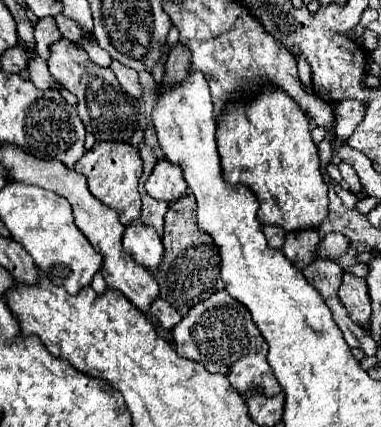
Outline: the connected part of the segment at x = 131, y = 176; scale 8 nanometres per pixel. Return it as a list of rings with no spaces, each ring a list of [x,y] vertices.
[[[99,142],[89,152],[83,154],[75,170],[87,176],[89,192],[99,202],[115,210],[119,214],[121,224],[133,224],[135,220],[139,220],[141,198],[139,198],[137,186],[139,186],[139,176],[143,172],[143,162],[137,148],[133,148],[131,144],[121,144],[121,142]]]

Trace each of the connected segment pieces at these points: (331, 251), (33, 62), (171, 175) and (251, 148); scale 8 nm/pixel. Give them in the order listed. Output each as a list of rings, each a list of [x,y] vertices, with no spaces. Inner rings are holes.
[[[327,234],[317,248],[317,254],[325,254],[331,260],[341,258],[351,248],[351,240],[345,234]]]
[[[31,56],[31,60],[29,60],[29,76],[31,76],[31,82],[41,90],[57,86],[57,80],[51,78],[51,74],[47,70],[47,62],[43,58],[39,58],[39,56]]]
[[[157,160],[151,176],[145,182],[145,190],[149,196],[157,200],[173,202],[187,190],[187,182],[183,180],[183,170],[179,170],[179,166],[167,160]]]
[[[263,90],[251,106],[235,106],[235,110],[227,110],[229,114],[223,116],[217,124],[217,148],[221,156],[221,168],[225,182],[247,186],[257,202],[257,220],[261,224],[281,226],[285,230],[315,230],[329,216],[329,198],[327,198],[327,184],[323,182],[323,174],[319,168],[317,146],[309,134],[309,120],[299,110],[293,98],[283,94],[283,90]]]

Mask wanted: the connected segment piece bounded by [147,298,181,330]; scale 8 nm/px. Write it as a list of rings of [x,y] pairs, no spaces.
[[[155,298],[155,300],[151,302],[151,308],[149,308],[147,316],[159,320],[161,326],[167,328],[167,330],[171,330],[171,328],[179,322],[179,318],[181,318],[181,316],[177,314],[177,310],[175,310],[169,302],[165,302],[163,298]]]

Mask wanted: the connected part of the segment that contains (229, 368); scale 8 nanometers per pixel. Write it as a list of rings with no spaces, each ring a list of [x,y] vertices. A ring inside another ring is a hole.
[[[225,288],[211,294],[211,298],[191,306],[181,322],[171,330],[175,352],[203,364],[209,372],[221,372],[239,394],[251,388],[263,390],[267,396],[281,392],[271,366],[267,364],[267,342],[261,338],[249,310],[235,300]]]

